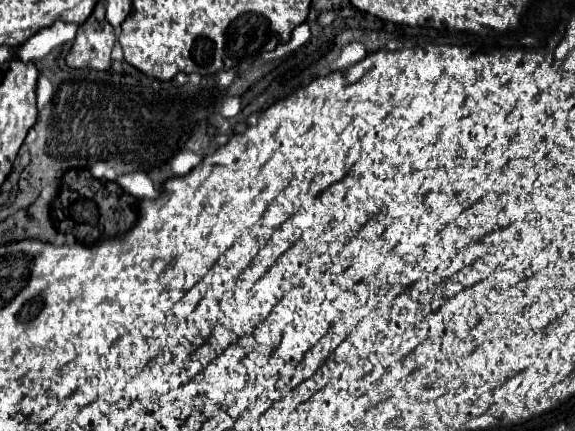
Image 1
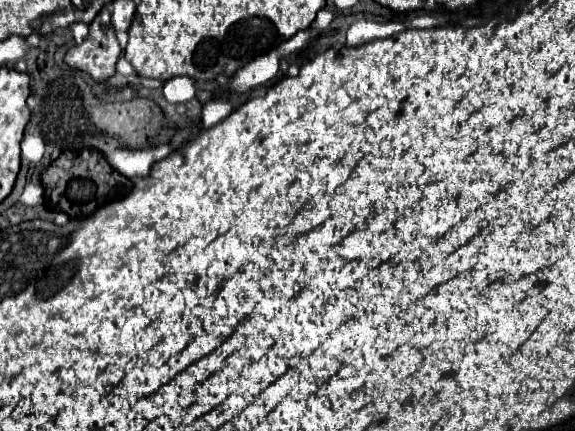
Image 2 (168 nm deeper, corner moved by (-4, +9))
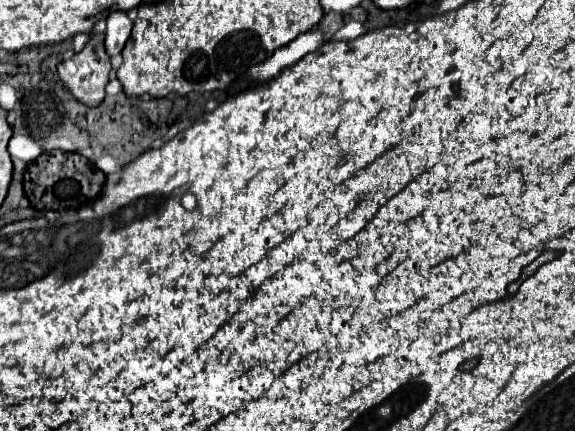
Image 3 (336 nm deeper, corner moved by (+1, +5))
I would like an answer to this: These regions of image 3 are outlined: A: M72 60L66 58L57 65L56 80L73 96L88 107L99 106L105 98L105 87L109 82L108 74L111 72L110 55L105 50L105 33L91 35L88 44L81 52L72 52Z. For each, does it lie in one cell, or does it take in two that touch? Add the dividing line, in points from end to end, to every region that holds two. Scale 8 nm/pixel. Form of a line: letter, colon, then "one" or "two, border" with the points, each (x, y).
A: one

